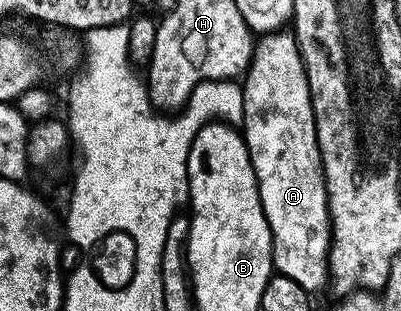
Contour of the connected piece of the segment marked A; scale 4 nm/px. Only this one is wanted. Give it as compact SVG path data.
M293 31L259 35L254 57L244 76L244 114L240 128L258 179L270 237L274 240L274 267L277 275L292 278L306 292L317 294L322 287L327 287L330 278L330 203L306 67Z

